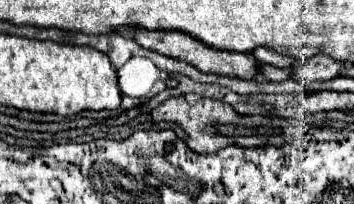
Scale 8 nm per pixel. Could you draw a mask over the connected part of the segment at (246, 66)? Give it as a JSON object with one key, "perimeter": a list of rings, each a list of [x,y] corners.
{"perimeter":[[[135,26],[135,36],[133,36],[141,46],[159,52],[163,56],[171,56],[183,62],[193,64],[195,68],[199,68],[201,72],[209,72],[209,74],[223,74],[223,76],[257,76],[257,60],[249,54],[241,54],[241,52],[225,52],[225,50],[215,50],[215,48],[207,48],[207,44],[203,44],[201,40],[197,40],[195,36],[187,36],[183,32],[175,32],[175,30],[147,30],[147,28],[137,28]]]}

